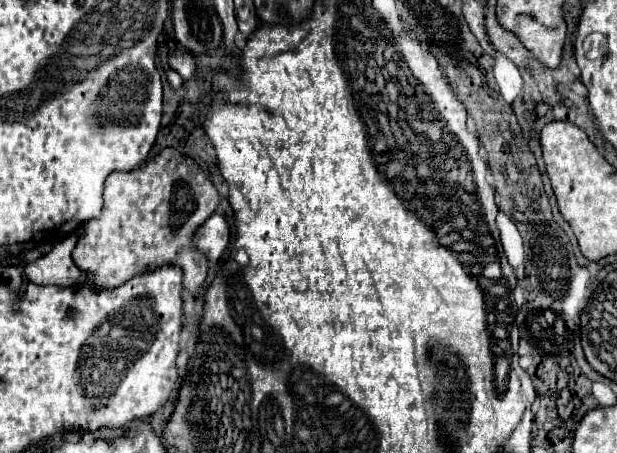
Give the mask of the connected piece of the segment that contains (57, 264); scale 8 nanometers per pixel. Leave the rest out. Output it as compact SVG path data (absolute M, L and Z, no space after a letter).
M69 235L59 241L53 251L31 261L25 267L25 275L29 281L37 285L61 285L61 287L77 287L85 283L85 271L75 267L71 259L71 251L77 243L77 235Z

